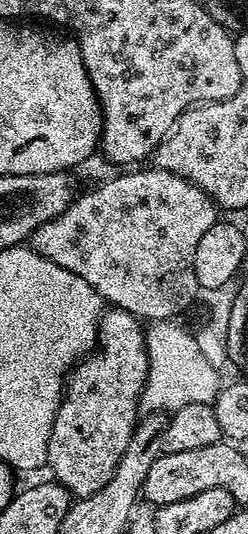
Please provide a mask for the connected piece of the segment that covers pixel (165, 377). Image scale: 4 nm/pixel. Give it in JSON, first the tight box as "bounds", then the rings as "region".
{"bounds":[140,320,220,412],"region":[[[174,320],[164,322],[150,322],[145,327],[146,351],[150,361],[150,371],[146,377],[146,386],[142,389],[140,406],[146,412],[173,412],[184,408],[184,404],[213,403],[220,389],[220,371],[208,364],[207,357],[200,352],[199,345],[193,333],[186,334],[186,330]]]}

